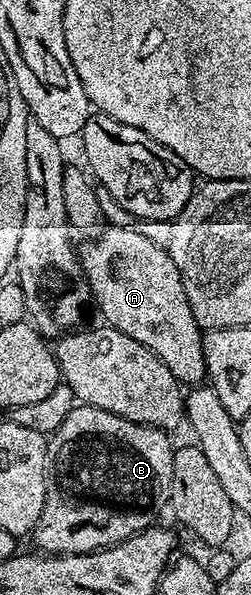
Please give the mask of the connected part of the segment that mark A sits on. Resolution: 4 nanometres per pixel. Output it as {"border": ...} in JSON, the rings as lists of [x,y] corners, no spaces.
{"border":[[[111,224],[100,229],[98,234],[99,239],[95,242],[95,250],[85,254],[82,263],[83,272],[87,275],[87,283],[91,286],[94,305],[96,307],[99,305],[99,310],[103,313],[102,321],[111,329],[121,331],[125,336],[137,340],[137,344],[152,350],[165,364],[165,368],[173,372],[173,376],[179,383],[202,383],[208,377],[203,351],[204,331],[193,316],[193,308],[189,308],[181,272],[177,264],[173,264],[171,255],[164,247],[153,243],[132,227],[117,227]]]}

